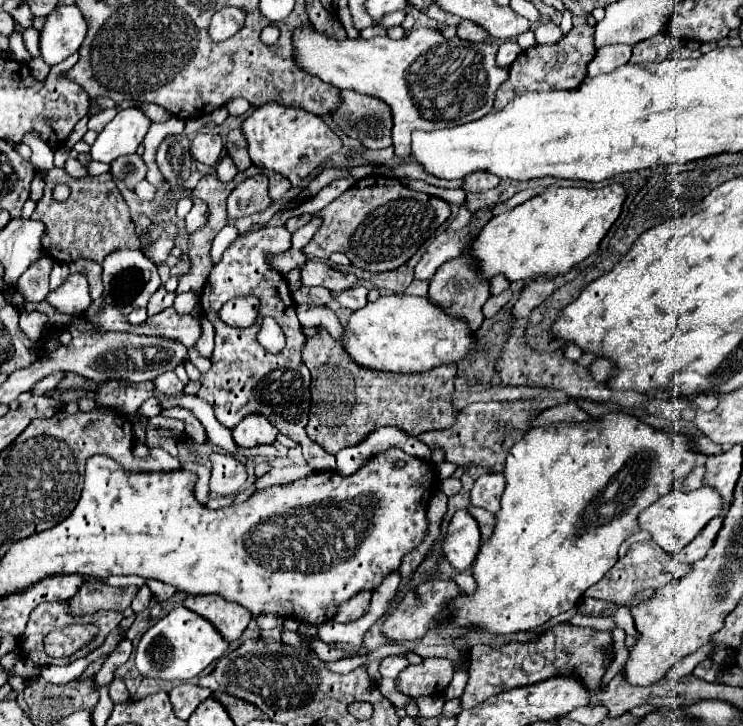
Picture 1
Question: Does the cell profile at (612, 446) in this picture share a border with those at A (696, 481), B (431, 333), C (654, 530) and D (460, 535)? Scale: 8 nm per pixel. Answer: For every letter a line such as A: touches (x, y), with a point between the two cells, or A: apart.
A: touches (683, 476)
B: apart
C: touches (648, 506)
D: touches (475, 556)

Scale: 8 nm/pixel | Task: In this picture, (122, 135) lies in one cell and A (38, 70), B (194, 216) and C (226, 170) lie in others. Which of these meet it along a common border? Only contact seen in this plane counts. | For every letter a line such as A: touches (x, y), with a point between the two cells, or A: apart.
A: apart
B: apart
C: apart

